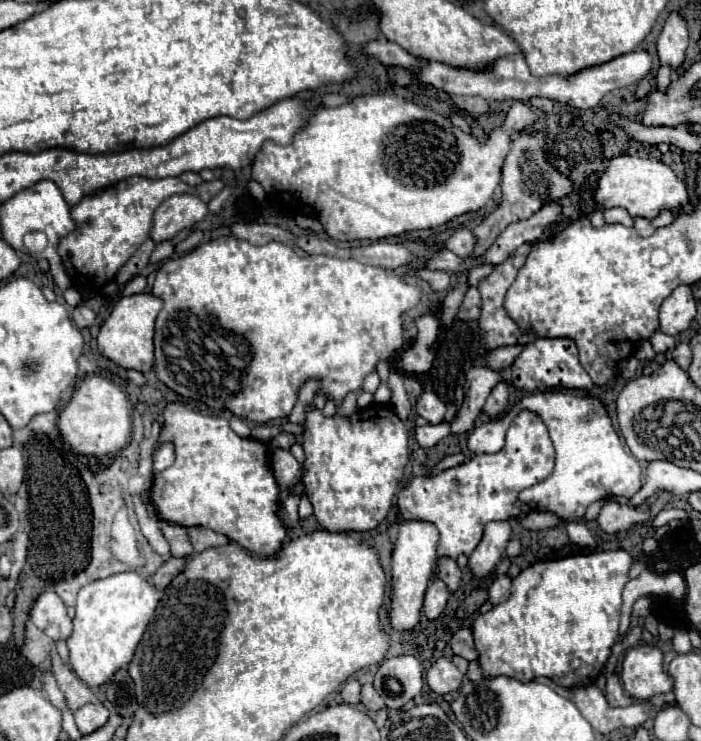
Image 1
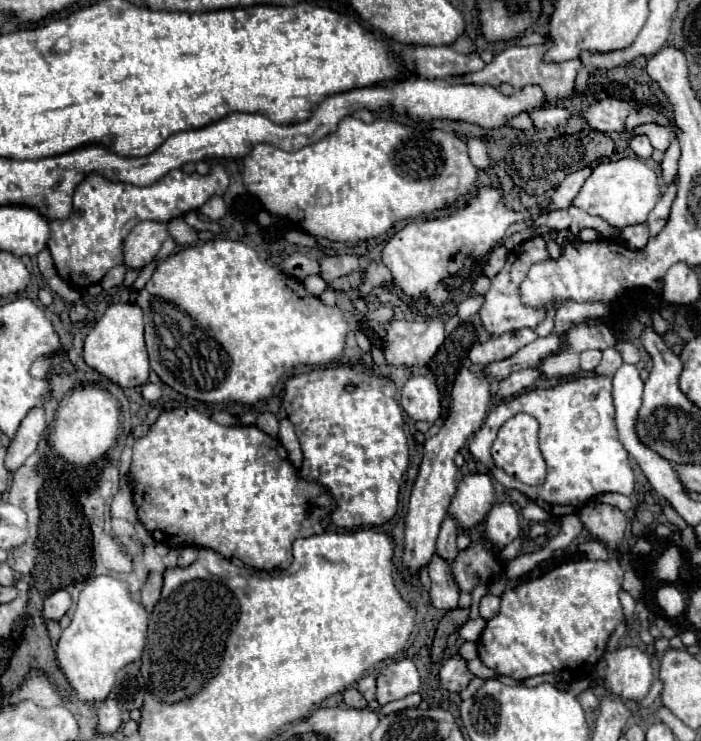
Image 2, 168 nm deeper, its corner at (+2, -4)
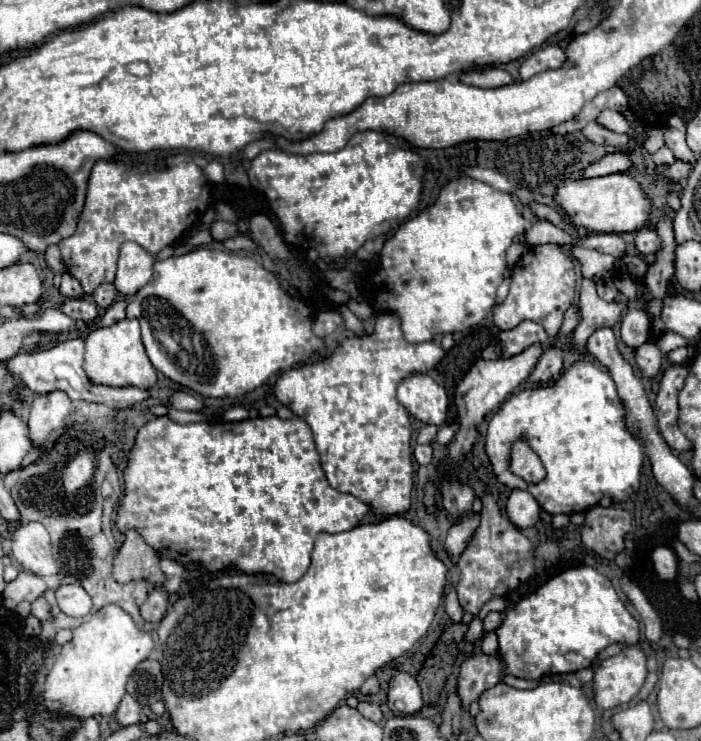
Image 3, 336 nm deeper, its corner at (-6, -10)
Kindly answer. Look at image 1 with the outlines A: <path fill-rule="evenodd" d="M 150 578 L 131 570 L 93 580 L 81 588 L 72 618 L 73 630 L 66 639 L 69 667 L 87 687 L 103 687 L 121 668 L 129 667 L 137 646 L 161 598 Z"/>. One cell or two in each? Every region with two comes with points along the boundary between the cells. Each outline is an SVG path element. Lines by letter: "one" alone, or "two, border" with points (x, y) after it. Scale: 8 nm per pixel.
A: one

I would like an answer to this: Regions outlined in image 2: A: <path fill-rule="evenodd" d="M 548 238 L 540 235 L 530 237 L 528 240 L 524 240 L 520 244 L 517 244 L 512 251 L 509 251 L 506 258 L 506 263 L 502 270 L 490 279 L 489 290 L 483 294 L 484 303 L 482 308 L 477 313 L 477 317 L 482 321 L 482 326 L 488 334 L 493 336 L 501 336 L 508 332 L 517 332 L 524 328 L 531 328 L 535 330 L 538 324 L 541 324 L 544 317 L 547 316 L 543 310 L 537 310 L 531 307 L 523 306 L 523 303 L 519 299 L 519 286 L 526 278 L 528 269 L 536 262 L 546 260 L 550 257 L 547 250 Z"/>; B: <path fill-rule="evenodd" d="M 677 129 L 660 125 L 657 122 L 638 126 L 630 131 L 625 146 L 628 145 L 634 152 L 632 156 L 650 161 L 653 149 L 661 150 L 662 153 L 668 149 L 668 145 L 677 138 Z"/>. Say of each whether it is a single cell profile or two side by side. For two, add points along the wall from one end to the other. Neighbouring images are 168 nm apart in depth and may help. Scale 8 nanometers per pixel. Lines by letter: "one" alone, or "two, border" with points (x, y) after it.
A: one
B: two, border (630, 135), (643, 133), (649, 139), (653, 148)

